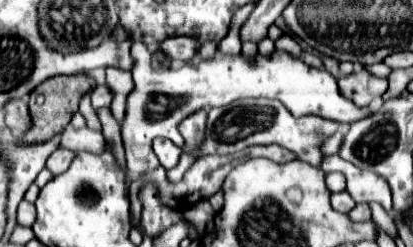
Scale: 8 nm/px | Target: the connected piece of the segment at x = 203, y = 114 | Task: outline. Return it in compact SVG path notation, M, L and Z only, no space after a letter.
M199 109L197 113L185 117L179 123L179 133L185 137L185 147L183 151L189 151L189 145L197 145L201 141L201 133L205 133L205 121L207 121L207 111Z

